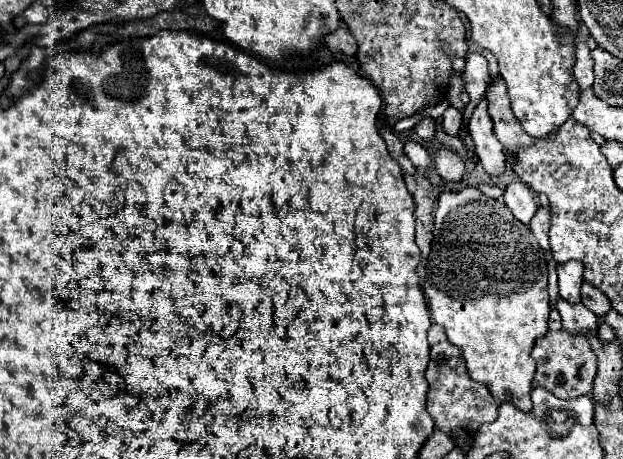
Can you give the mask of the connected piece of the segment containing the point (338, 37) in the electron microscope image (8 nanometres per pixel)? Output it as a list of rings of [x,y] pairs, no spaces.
[[[343,21],[339,23],[339,29],[337,31],[325,35],[325,43],[327,43],[327,47],[333,53],[343,53],[343,55],[349,55],[349,57],[357,55],[357,43],[355,43],[351,31],[345,27]]]

